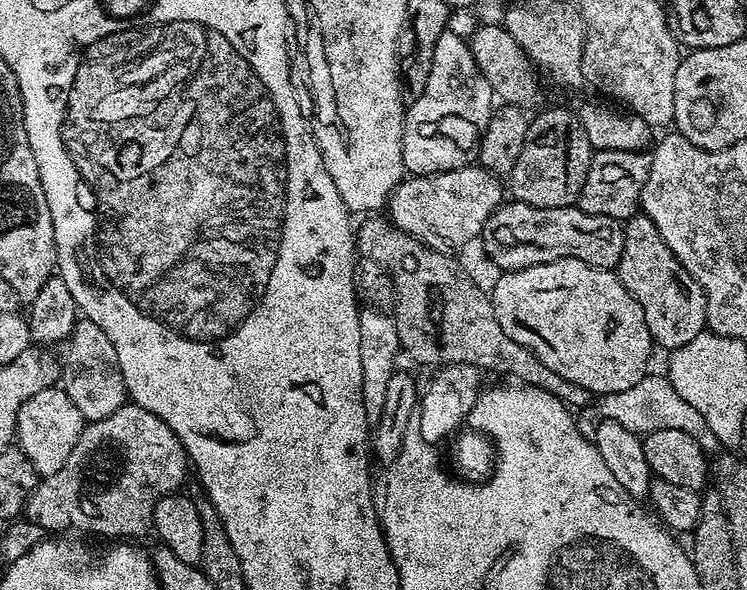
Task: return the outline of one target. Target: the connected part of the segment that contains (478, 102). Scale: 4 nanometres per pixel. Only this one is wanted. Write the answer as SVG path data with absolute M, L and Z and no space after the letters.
M448 31L434 42L434 62L430 66L430 78L426 78L426 90L417 100L407 105L404 114L404 137L402 138L402 158L405 169L414 176L429 176L435 172L445 172L455 168L465 168L477 159L480 139L490 122L494 111L494 97L490 82L482 78L474 62L468 40Z

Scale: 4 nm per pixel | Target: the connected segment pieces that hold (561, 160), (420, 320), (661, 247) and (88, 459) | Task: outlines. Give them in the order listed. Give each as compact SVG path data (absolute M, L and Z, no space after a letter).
M545 110L529 121L527 140L508 175L508 190L519 204L539 209L567 208L579 201L594 149L572 110Z
M370 216L365 220L367 221L361 228L359 225L356 232L358 250L365 259L378 262L392 275L396 294L394 315L400 347L405 357L408 355L420 364L469 364L471 368L483 370L485 373L497 372L500 378L511 378L529 388L541 388L554 394L554 398L561 400L569 410L584 410L593 403L594 393L586 390L586 386L578 386L578 382L570 382L570 378L554 374L554 370L550 370L550 366L546 366L542 358L535 356L526 346L514 342L514 338L510 338L510 334L506 334L506 330L498 326L491 295L476 286L457 257L426 247L420 240L395 227L385 217Z
M637 214L623 221L623 225L624 245L622 258L614 269L616 275L622 286L626 286L628 293L642 306L642 314L653 341L659 347L661 344L665 350L686 346L690 338L706 328L708 315L702 286L698 286L698 282L684 269L682 262L674 258L674 250L666 246L662 234L658 234L658 226L654 226L648 216Z
M125 402L110 418L102 418L85 423L82 434L66 458L66 466L58 474L43 477L30 494L24 505L23 515L30 523L36 523L48 534L80 534L76 532L93 532L96 536L108 538L136 538L152 528L154 506L164 496L173 495L190 476L190 461L184 453L180 439L158 418L142 406Z

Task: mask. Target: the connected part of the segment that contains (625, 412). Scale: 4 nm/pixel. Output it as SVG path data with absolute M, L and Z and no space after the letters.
M649 374L630 386L630 390L605 392L595 401L595 408L600 420L618 422L618 426L626 426L626 430L630 430L635 436L643 438L654 430L682 430L685 434L690 434L690 438L694 438L698 446L702 446L705 454L721 451L718 438L714 430L710 430L706 418L702 418L702 414L698 414L698 410L694 410L694 406L690 406L690 402L686 402L686 398L678 394L678 390L674 390L667 375Z

